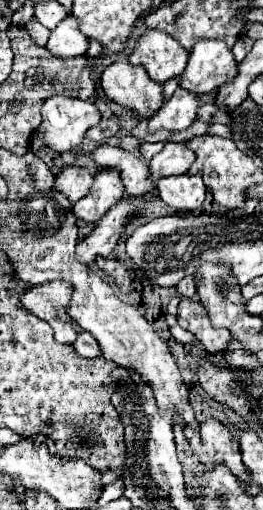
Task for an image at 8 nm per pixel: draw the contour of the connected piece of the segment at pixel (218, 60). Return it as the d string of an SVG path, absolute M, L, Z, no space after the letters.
M199 41L195 43L189 63L181 75L179 87L191 93L209 93L237 77L239 63L227 43Z

